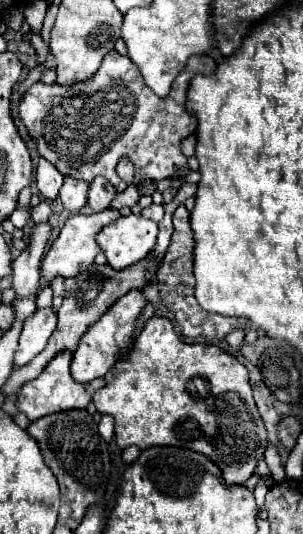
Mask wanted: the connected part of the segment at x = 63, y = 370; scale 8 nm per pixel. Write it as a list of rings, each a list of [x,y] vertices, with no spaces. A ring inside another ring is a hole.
[[[62,350],[58,352],[48,364],[46,368],[30,382],[26,382],[20,392],[18,392],[18,398],[16,398],[16,408],[28,416],[30,422],[42,418],[42,416],[48,416],[48,414],[54,414],[54,412],[60,412],[60,410],[72,410],[72,408],[86,408],[88,402],[92,400],[96,388],[104,386],[104,378],[100,380],[94,380],[94,382],[88,382],[88,384],[78,384],[72,380],[70,376],[70,356],[72,352],[70,350]]]

